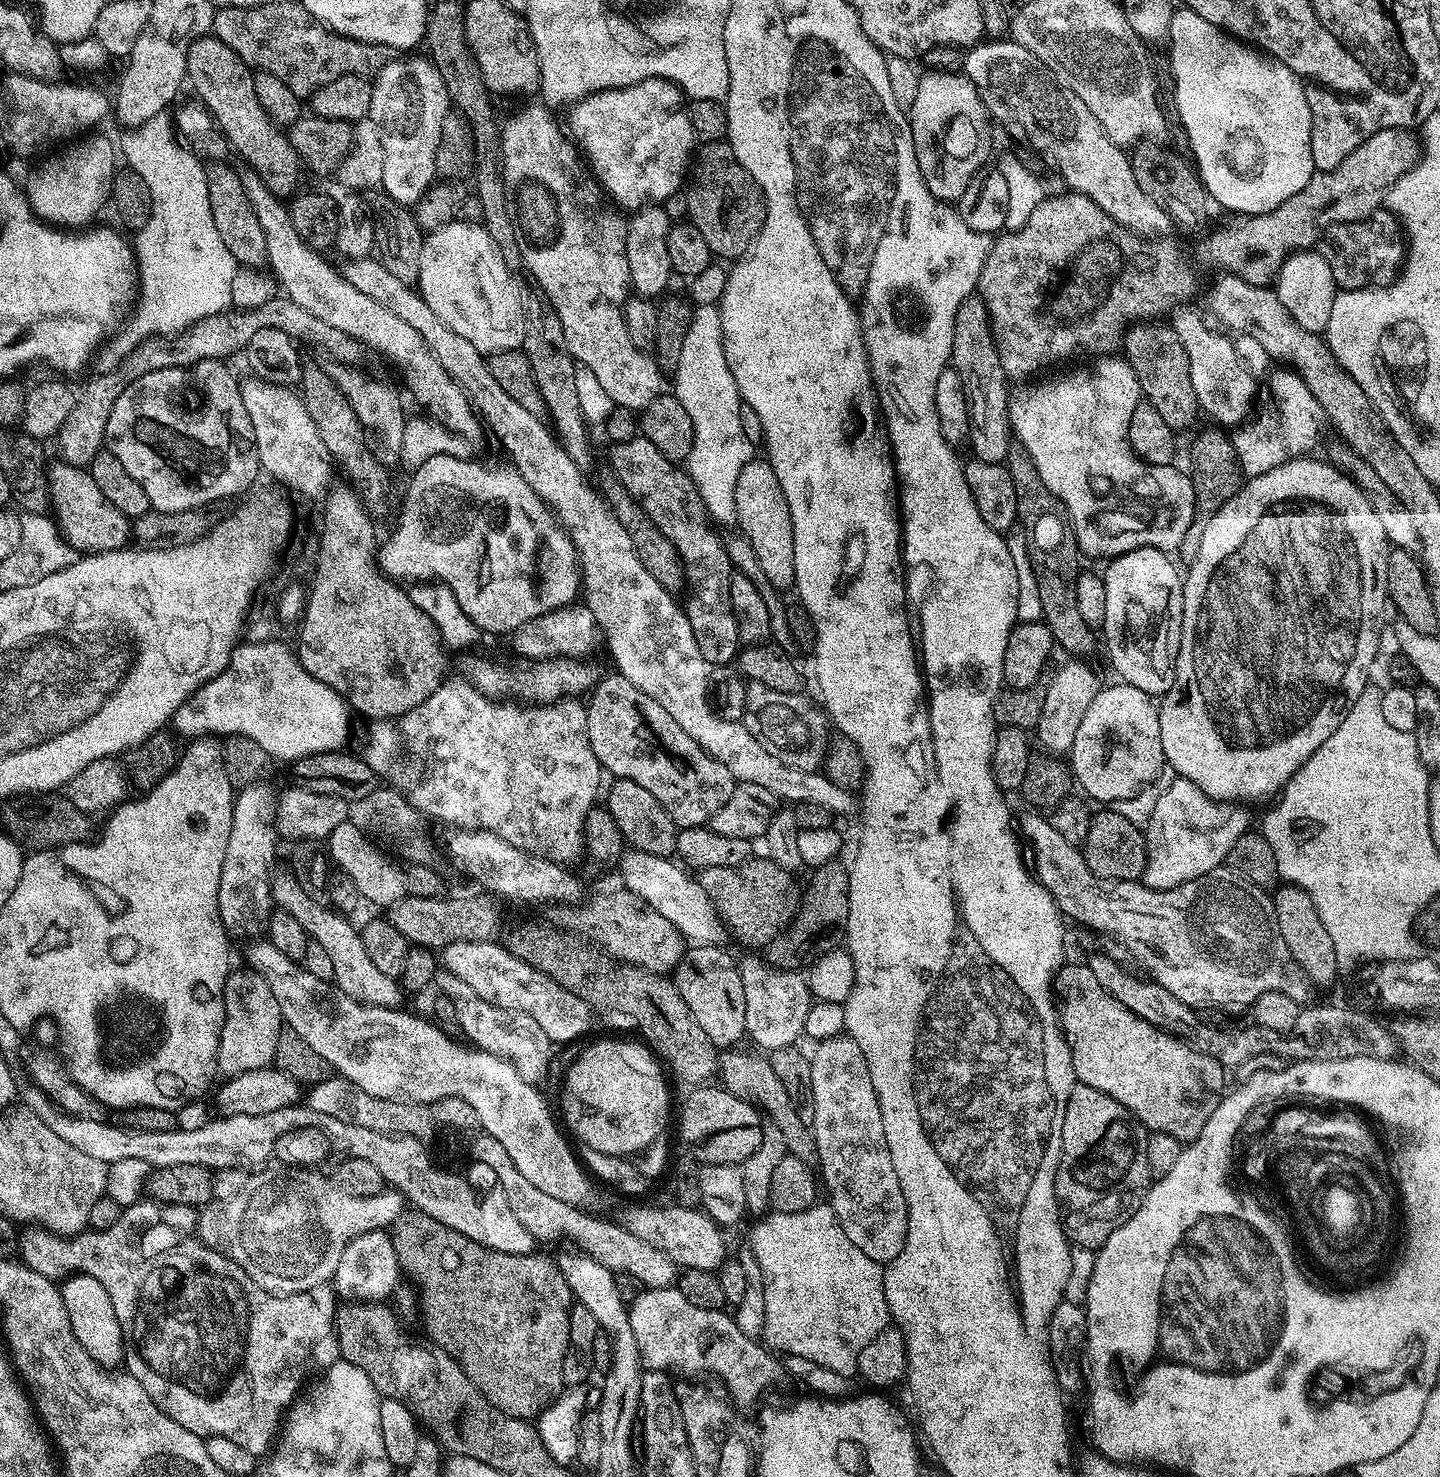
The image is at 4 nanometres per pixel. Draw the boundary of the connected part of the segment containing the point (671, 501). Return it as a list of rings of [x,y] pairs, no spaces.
[[[637,434],[630,442],[612,444],[610,450],[612,453],[609,454],[608,460],[612,463],[609,464],[611,471],[615,472],[622,486],[626,486],[626,490],[640,503],[642,510],[646,510],[650,522],[654,522],[654,526],[662,530],[664,537],[672,543],[674,550],[680,555],[680,562],[684,567],[686,592],[688,590],[688,604],[683,605],[683,610],[688,616],[690,630],[694,630],[698,650],[702,650],[702,658],[706,658],[709,666],[731,665],[742,648],[738,638],[738,622],[734,622],[734,610],[730,606],[730,582],[734,569],[724,549],[723,539],[719,535],[716,537],[711,526],[707,524],[709,521],[702,511],[692,479],[679,463],[667,460],[655,448],[654,442],[650,442],[645,436]]]

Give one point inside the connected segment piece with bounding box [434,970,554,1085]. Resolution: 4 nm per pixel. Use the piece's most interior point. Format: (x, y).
(515, 1037)

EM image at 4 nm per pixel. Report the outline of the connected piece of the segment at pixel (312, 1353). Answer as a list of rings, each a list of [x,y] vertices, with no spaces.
[[[137,1202],[127,1205],[121,1211],[118,1222],[114,1222],[114,1226],[110,1226],[110,1230],[102,1230],[101,1232],[85,1230],[75,1236],[66,1237],[45,1232],[35,1226],[29,1227],[27,1230],[21,1231],[18,1236],[19,1259],[27,1268],[48,1277],[53,1282],[73,1274],[89,1276],[102,1282],[106,1294],[110,1294],[110,1306],[114,1306],[114,1314],[118,1314],[118,1326],[122,1326],[122,1338],[124,1339],[122,1364],[127,1375],[134,1377],[142,1386],[142,1390],[146,1390],[146,1394],[150,1394],[153,1402],[171,1420],[178,1422],[178,1426],[186,1426],[186,1430],[190,1430],[201,1438],[225,1436],[238,1442],[238,1446],[250,1450],[250,1454],[254,1454],[257,1458],[263,1457],[263,1452],[265,1451],[265,1455],[273,1447],[278,1436],[278,1425],[281,1423],[286,1410],[292,1407],[293,1400],[301,1391],[300,1383],[303,1382],[304,1376],[310,1375],[311,1372],[317,1371],[316,1373],[319,1373],[321,1370],[329,1368],[335,1360],[340,1359],[340,1347],[336,1337],[338,1297],[335,1287],[331,1283],[319,1284],[310,1290],[287,1294],[262,1290],[262,1286],[258,1286],[258,1282],[254,1282],[244,1273],[242,1266],[238,1266],[230,1258],[226,1258],[215,1248],[209,1248],[203,1240],[195,1235],[192,1235],[193,1237],[175,1236],[174,1233],[168,1232],[163,1236],[160,1232],[152,1232],[152,1224],[159,1222],[162,1208],[155,1202],[144,1203]]]

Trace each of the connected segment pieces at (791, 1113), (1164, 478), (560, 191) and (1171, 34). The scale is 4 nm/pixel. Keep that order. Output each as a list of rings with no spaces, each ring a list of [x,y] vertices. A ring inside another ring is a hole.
[[[736,1056],[733,1060],[725,1059],[722,1064],[723,1087],[762,1109],[763,1115],[771,1124],[778,1126],[778,1131],[782,1133],[782,1142],[786,1142],[788,1155],[811,1165],[816,1160],[816,1140],[812,1136],[812,1129],[809,1124],[802,1122],[802,1118],[798,1118],[798,1110],[794,1110],[790,1094],[786,1094],[768,1059],[760,1056]]]
[[[1100,358],[1095,361],[1093,368],[1085,372],[1072,372],[1069,376],[1061,378],[1057,384],[1040,384],[1037,388],[1024,388],[1021,392],[1013,391],[1008,402],[1008,423],[1015,439],[1034,458],[1034,466],[1038,466],[1038,474],[1042,474],[1042,482],[1046,482],[1046,490],[1054,494],[1063,502],[1068,511],[1068,518],[1072,522],[1072,528],[1076,531],[1076,544],[1081,553],[1088,556],[1108,556],[1115,558],[1124,552],[1135,548],[1159,548],[1161,550],[1176,550],[1182,542],[1183,535],[1190,528],[1190,522],[1197,516],[1196,499],[1194,498],[1194,486],[1191,475],[1187,471],[1179,472],[1172,464],[1151,464],[1146,462],[1136,453],[1130,442],[1130,418],[1134,418],[1134,406],[1138,406],[1142,399],[1140,383],[1136,377],[1136,371],[1127,359],[1112,360],[1116,358]]]
[[[532,102],[529,108],[524,108],[521,112],[516,112],[508,121],[503,121],[502,131],[500,133],[500,178],[504,188],[504,197],[508,203],[508,213],[512,219],[512,229],[514,238],[518,242],[520,257],[524,263],[524,272],[532,275],[536,282],[535,287],[544,292],[545,299],[551,304],[553,310],[562,324],[562,331],[565,335],[565,344],[568,347],[576,364],[582,368],[588,368],[598,377],[598,383],[602,385],[602,390],[610,394],[613,405],[618,408],[631,408],[633,410],[642,410],[654,398],[662,394],[660,388],[666,380],[665,373],[660,371],[656,365],[655,359],[645,349],[634,346],[630,342],[630,334],[626,334],[626,322],[624,321],[624,302],[630,295],[630,281],[628,278],[628,263],[626,262],[626,230],[628,221],[618,211],[617,205],[606,195],[600,186],[599,180],[592,175],[581,149],[574,143],[573,137],[567,131],[560,129],[560,124],[555,120],[553,109],[540,102]]]
[[[1177,7],[1170,18],[1167,43],[1172,44],[1172,76],[1176,79],[1176,112],[1192,147],[1191,159],[1209,197],[1241,217],[1266,214],[1286,198],[1294,198],[1316,171],[1310,154],[1312,115],[1308,89],[1303,80],[1280,60],[1229,36],[1194,14],[1194,10]]]

